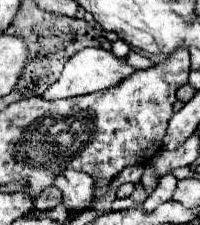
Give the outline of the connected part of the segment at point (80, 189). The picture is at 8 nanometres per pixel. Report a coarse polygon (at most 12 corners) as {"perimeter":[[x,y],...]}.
{"perimeter":[[76,169],[54,179],[70,209],[90,205],[94,179]]}

